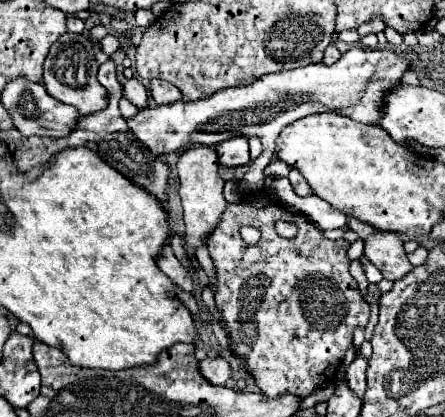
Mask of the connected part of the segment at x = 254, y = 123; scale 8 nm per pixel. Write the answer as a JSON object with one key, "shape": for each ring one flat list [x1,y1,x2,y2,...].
{"shape":[[356,46,342,54,342,58,332,66,320,62,288,72,274,72,248,86,224,88,204,100,174,102,140,110,132,120,128,120,128,126,156,156,178,152,188,144,216,146,232,136,260,136,264,152,252,161,240,184,240,190,250,194,264,186,262,170,272,160,276,138,284,126,316,112,338,112,356,122,378,124,382,96,400,82,404,70,408,70,408,62,402,56,390,50,368,50]]}

